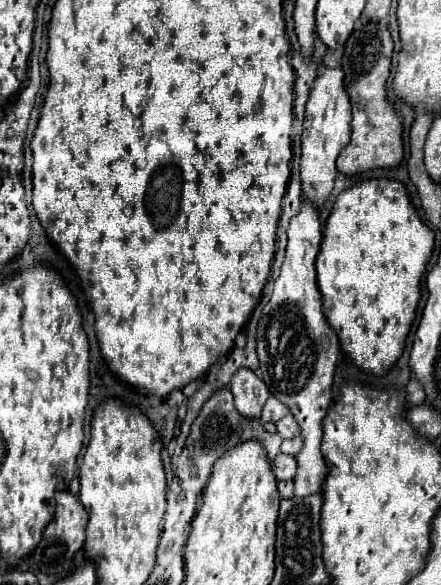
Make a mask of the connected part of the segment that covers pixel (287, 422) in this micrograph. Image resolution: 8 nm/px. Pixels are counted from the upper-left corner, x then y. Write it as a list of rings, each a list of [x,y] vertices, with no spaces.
[[[285,414],[277,422],[277,432],[281,434],[281,438],[295,438],[295,436],[301,434],[301,428],[297,428],[297,422],[295,422],[293,414]]]

